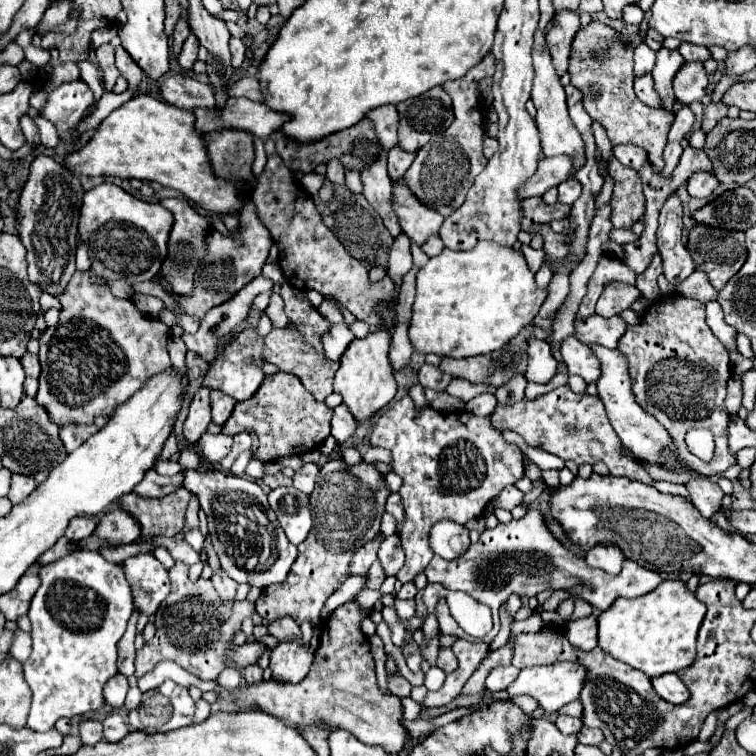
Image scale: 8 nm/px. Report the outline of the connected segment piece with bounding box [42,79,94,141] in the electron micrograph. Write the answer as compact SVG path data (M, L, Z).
M78 79L56 87L50 93L48 103L42 107L42 115L56 125L60 139L70 141L74 137L72 129L86 115L92 103L94 103L94 95L90 87Z

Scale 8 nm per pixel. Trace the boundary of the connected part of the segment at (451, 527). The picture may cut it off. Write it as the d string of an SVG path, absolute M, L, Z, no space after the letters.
M438 521L438 525L434 525L430 533L430 547L434 549L436 555L448 561L458 559L470 547L468 529L458 523Z

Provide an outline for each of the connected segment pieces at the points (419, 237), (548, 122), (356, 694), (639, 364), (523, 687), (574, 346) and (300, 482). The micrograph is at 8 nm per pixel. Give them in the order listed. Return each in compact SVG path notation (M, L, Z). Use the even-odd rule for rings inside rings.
M400 179L398 183L394 183L394 211L400 219L400 227L402 231L410 237L410 241L414 241L416 245L424 245L428 241L428 237L438 235L444 217L440 213L436 213L434 209L426 209L404 185L404 181Z
M536 31L534 37L534 49L532 49L532 59L534 59L534 87L532 87L532 101L536 105L536 125L540 131L540 139L542 139L542 153L544 155L562 155L568 153L574 157L574 167L580 169L584 165L584 143L582 137L576 129L576 125L570 121L568 117L568 109L566 109L566 93L564 87L560 83L560 75L554 69L550 51L546 49L546 33L544 31Z
M356 601L340 605L326 619L310 673L300 683L292 685L270 679L260 681L258 685L244 685L238 693L238 703L256 703L262 711L280 717L288 725L310 725L316 721L328 723L350 731L366 745L382 745L386 753L400 753L406 741L406 729L400 725L402 705L398 697L380 693L378 689L368 637L360 631L360 621L368 615L370 613Z
M664 295L660 301L656 301L636 325L630 325L628 331L622 335L618 349L626 353L630 361L630 379L632 379L632 389L634 395L638 397L638 403L642 405L644 411L654 415L678 441L684 449L684 457L694 457L684 441L684 435L692 427L706 427L714 433L716 437L716 449L714 449L714 459L710 463L702 461L696 457L696 469L702 475L716 475L726 471L730 465L736 463L736 459L728 451L728 431L726 425L730 421L730 415L724 407L724 397L726 397L726 381L730 377L730 359L728 351L724 345L714 337L712 329L706 325L706 311L704 303L696 299L686 299L680 295Z
M552 663L522 669L516 681L506 689L508 697L530 695L544 713L556 713L562 705L578 699L586 669L574 663Z
M566 337L560 345L560 353L570 373L580 375L586 383L596 383L600 377L600 363L588 345L582 345L576 337Z
M306 463L306 465L296 473L296 477L294 477L294 487L310 495L312 489L314 489L316 475L318 475L318 465L316 465L316 463Z

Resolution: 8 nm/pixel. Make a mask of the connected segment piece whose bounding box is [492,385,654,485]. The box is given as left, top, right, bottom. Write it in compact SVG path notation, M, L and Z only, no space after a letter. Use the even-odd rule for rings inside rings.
M562 385L528 403L520 401L518 405L498 405L492 413L492 425L498 431L516 431L530 447L540 447L548 453L558 455L560 459L574 459L578 465L594 465L600 459L608 465L612 475L624 475L628 479L638 479L646 485L654 485L650 473L626 453L622 441L618 441L618 435L604 415L604 405L598 395L574 393L568 385ZM566 427L576 427L576 433L568 433Z

